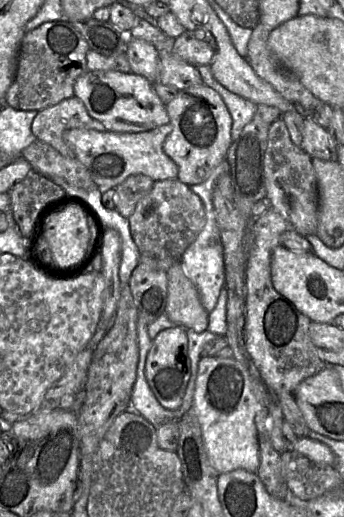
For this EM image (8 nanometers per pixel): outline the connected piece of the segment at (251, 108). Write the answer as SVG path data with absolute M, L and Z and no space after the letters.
M199 65L197 68L202 76L203 83L214 89L227 105L232 116L231 139L232 141L235 140L241 134L243 128L253 119L257 105L231 92L218 82L211 72L210 65Z

